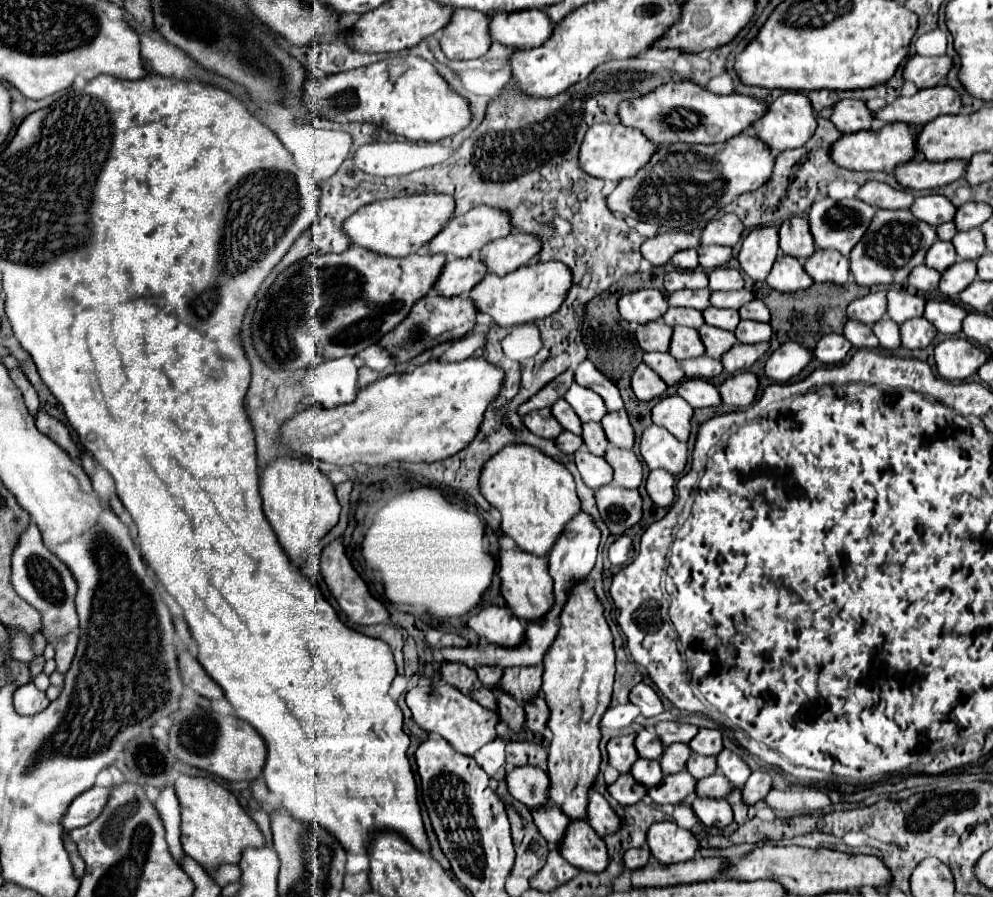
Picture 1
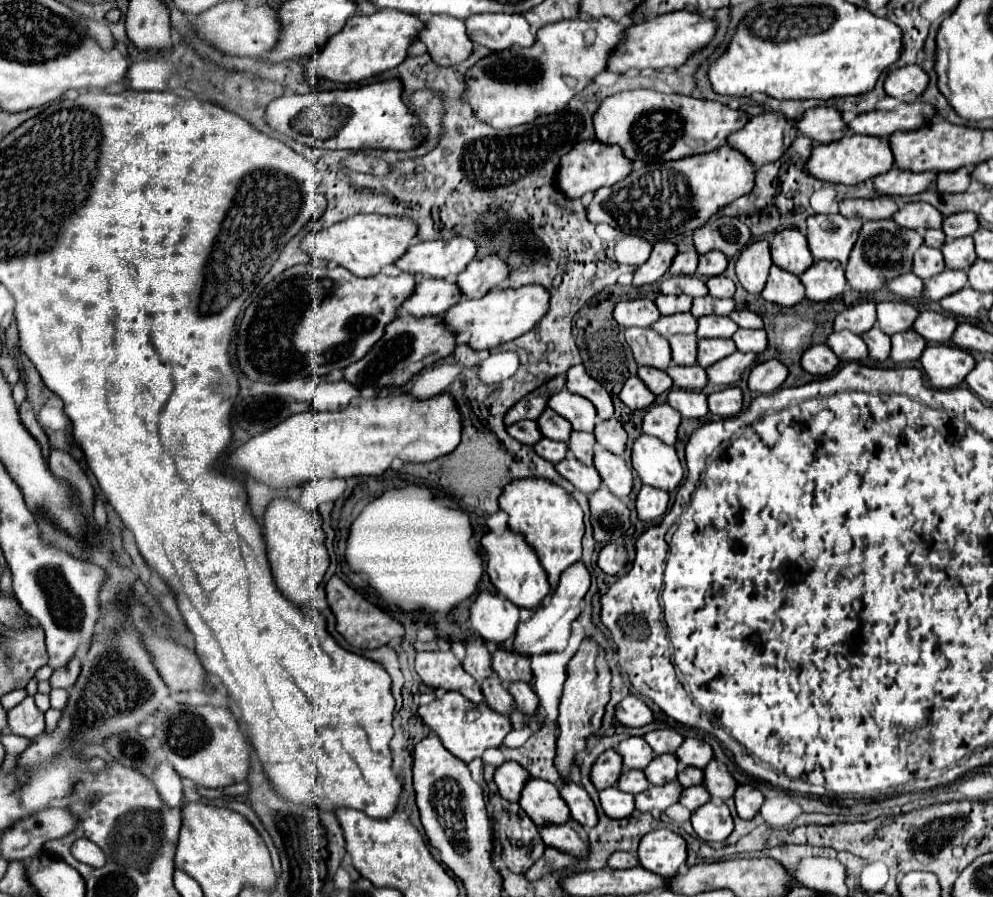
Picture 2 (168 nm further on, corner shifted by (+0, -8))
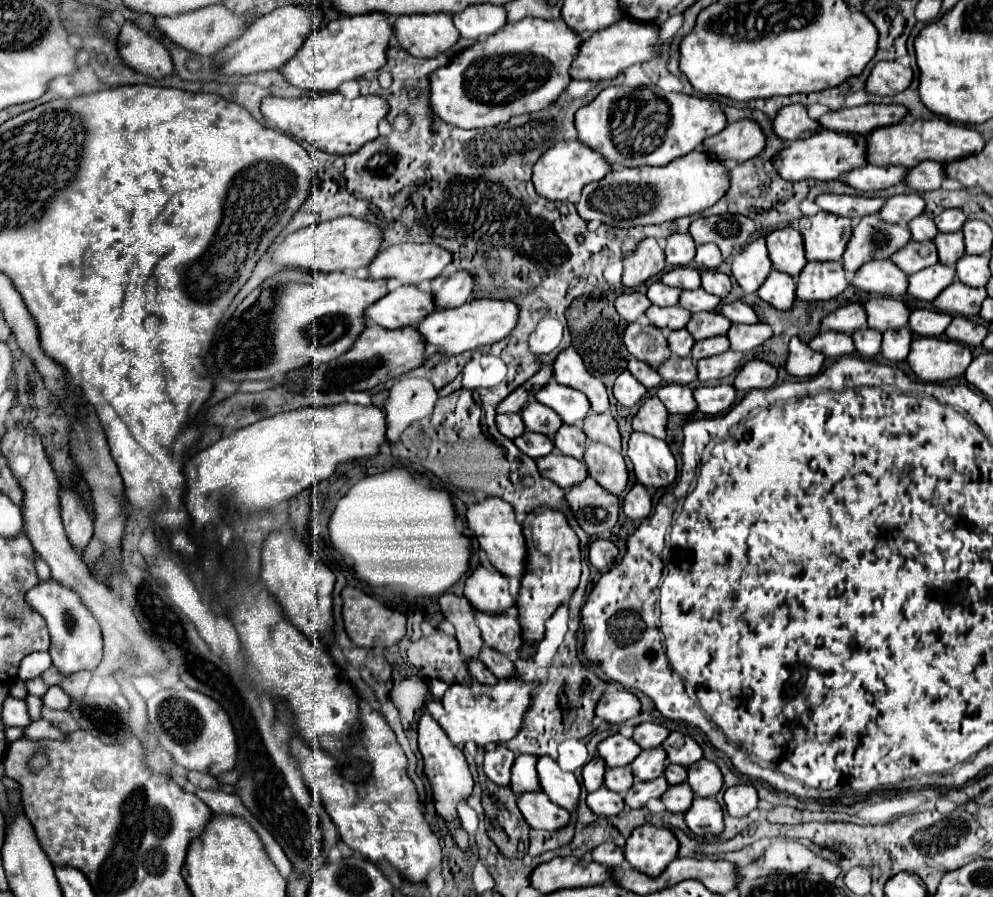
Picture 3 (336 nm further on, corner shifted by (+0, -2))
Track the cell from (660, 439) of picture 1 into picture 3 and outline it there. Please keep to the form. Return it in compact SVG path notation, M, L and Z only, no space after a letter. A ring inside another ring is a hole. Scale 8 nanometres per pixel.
M632 432L626 454L634 464L634 474L640 484L654 490L674 484L676 460L664 440L652 438L644 432Z

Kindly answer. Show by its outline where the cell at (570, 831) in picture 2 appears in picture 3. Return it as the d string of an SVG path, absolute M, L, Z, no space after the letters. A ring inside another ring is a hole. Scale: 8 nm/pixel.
M524 794L518 796L518 808L524 814L530 828L558 832L566 824L570 824L570 814L564 808L552 804L544 794Z

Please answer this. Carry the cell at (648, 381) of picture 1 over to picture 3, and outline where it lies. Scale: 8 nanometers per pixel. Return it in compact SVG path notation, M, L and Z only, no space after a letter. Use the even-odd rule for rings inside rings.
M624 370L618 378L616 378L616 384L614 384L614 396L616 396L616 400L620 402L620 404L624 404L624 406L634 406L634 404L638 404L644 396L646 396L646 388L628 372L628 370Z

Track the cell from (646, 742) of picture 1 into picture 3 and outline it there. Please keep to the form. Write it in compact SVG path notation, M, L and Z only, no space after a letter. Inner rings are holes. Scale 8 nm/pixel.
M614 734L600 742L598 746L598 754L604 758L608 768L630 766L640 752L642 752L640 744L636 744L634 738L626 738L622 734Z

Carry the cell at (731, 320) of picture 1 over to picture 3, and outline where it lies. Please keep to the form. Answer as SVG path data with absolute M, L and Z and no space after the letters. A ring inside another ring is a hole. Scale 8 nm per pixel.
M700 312L700 314L692 316L692 320L688 322L686 328L694 336L694 340L702 340L702 338L726 334L730 326L732 326L732 322L728 318L724 318L720 312Z

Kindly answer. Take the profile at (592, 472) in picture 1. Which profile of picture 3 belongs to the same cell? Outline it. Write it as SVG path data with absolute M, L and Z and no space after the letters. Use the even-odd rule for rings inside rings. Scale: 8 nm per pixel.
M552 452L548 456L542 456L536 460L540 472L560 484L560 488L570 490L572 486L584 482L588 478L588 468L582 460L576 460L572 456L564 456L560 452Z

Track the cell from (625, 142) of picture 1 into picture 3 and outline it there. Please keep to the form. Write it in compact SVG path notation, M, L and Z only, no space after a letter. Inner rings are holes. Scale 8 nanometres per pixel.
M566 140L552 146L536 162L532 182L536 192L540 192L540 196L546 196L548 200L568 200L572 196L578 196L584 184L602 180L608 172L612 172L612 164L608 164L608 160L600 152L594 152L580 140Z

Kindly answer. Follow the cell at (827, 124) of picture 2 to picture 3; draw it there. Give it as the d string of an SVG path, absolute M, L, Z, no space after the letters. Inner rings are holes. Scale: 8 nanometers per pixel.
M790 104L778 112L774 120L774 130L782 140L792 142L820 132L820 122L808 116L804 104Z

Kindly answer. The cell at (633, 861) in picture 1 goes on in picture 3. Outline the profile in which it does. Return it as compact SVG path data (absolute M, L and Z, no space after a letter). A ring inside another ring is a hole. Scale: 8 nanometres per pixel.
M600 844L596 850L592 850L592 860L604 866L620 866L624 862L624 850L616 844Z

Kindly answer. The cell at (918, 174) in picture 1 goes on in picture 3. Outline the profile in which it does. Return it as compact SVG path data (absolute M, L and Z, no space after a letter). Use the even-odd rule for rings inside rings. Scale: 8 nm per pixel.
M868 164L864 168L856 168L852 170L848 176L844 176L842 180L860 190L860 192L868 192L868 190L884 190L884 188L890 188L890 186L896 186L900 182L904 182L908 174L908 168L902 168L902 166L874 166L874 164Z

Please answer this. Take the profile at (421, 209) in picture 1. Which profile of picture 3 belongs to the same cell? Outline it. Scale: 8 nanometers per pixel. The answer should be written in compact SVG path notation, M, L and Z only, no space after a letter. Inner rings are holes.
M340 216L328 222L318 222L290 234L274 252L274 262L286 268L308 268L312 272L332 270L358 270L368 266L384 242L384 232L378 224L356 216Z

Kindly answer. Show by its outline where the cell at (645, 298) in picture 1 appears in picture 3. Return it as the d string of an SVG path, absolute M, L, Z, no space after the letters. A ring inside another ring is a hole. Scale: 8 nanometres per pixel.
M624 292L616 298L616 312L626 320L626 322L638 322L646 310L652 306L646 294L642 292Z

